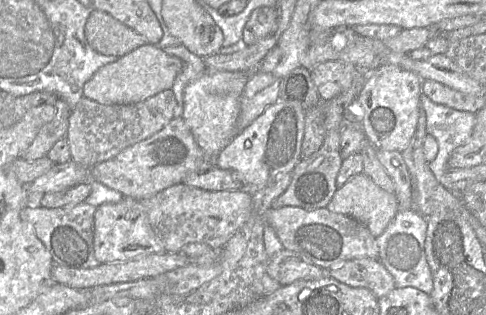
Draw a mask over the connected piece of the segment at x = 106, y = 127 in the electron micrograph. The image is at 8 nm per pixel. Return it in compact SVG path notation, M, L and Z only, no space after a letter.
M171 89L163 90L135 104L104 105L85 96L77 102L69 119L65 138L68 141L71 160L91 168L108 160L123 149L138 143L160 131L174 118L177 101Z

